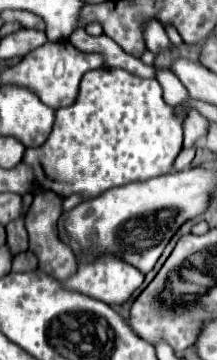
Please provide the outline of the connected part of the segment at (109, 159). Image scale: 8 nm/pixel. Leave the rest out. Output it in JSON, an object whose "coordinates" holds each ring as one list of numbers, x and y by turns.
{"coordinates":[[100,67,88,71,82,77,76,103,56,111,54,131,50,133,46,143,26,149,22,161,32,167,40,187,56,193,58,197,80,195,82,201,88,201,98,197,106,189,170,173,178,153,182,151,182,123,186,119,186,113,186,109,176,113,174,107,164,103,162,87,156,79,142,79,124,69]]}

